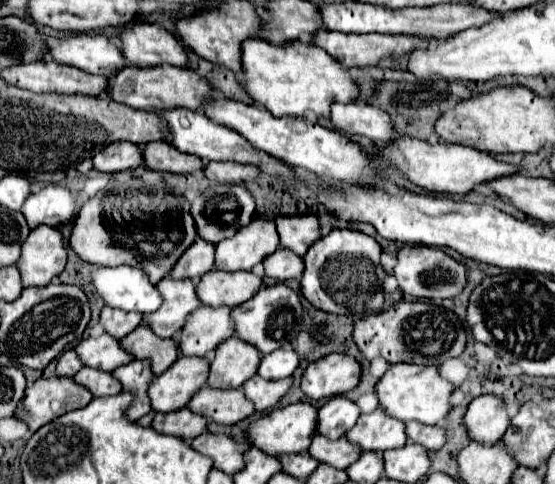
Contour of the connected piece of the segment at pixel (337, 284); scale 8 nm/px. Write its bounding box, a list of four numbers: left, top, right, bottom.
[299,229,385,315]

